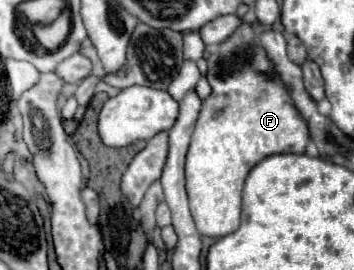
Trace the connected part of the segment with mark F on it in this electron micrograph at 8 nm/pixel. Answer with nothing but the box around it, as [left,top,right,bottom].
[185,22,309,238]

